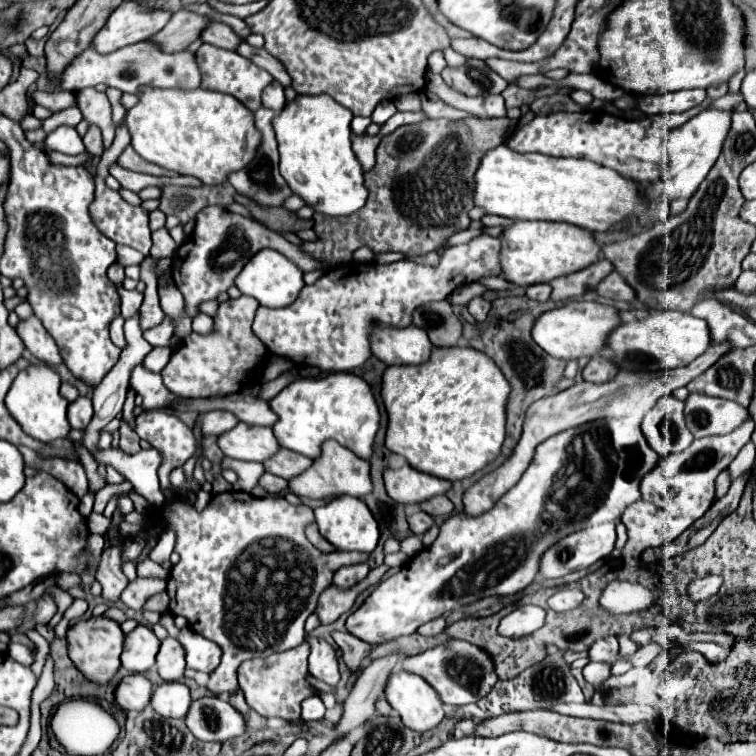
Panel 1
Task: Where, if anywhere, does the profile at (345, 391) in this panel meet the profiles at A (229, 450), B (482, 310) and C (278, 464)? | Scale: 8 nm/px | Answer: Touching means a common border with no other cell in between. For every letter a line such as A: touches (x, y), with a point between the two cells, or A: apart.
A: touches (275, 437)
B: apart
C: touches (297, 452)

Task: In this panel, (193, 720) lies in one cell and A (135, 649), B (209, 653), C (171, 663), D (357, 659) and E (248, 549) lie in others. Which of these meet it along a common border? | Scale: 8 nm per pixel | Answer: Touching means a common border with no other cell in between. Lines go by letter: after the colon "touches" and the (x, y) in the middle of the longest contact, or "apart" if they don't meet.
A: apart
B: apart
C: apart
D: apart
E: touches (217, 695)

